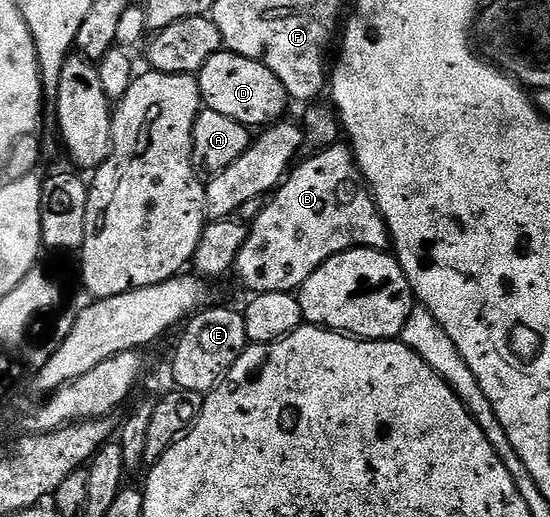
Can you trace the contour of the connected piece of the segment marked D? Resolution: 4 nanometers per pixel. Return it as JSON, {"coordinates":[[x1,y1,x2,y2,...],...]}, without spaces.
{"coordinates":[[227,50,216,52,202,66,198,73,200,99,204,108,218,110,234,122,242,122,250,130,260,130,285,119,284,111,290,105,290,97,282,82,266,70,263,62,242,58]]}

